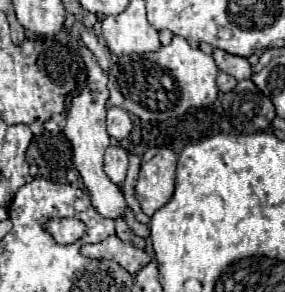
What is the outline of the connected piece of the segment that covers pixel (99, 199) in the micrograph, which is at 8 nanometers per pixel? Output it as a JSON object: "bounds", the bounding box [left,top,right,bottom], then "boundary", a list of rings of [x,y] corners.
{"bounds":[65,41,127,218],"boundary":[[[83,41],[76,42],[78,46],[78,56],[83,61],[87,71],[87,86],[85,90],[71,100],[69,114],[67,114],[67,124],[65,124],[65,136],[73,146],[73,164],[81,174],[81,180],[91,196],[93,208],[103,216],[103,218],[125,218],[127,210],[127,200],[117,184],[113,184],[105,172],[103,172],[103,152],[109,146],[109,134],[105,130],[105,100],[109,96],[107,92],[107,74],[97,66],[93,54],[85,48]]]}

